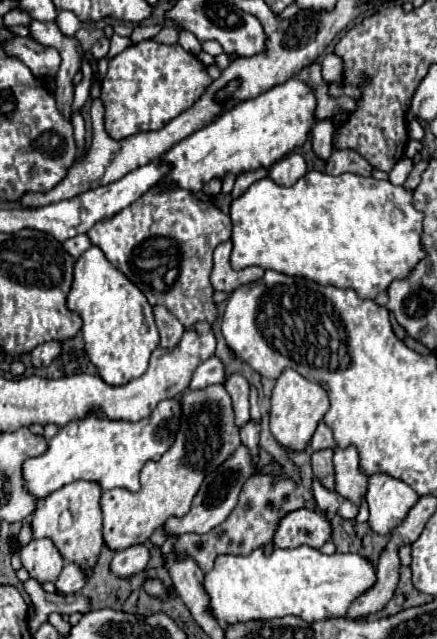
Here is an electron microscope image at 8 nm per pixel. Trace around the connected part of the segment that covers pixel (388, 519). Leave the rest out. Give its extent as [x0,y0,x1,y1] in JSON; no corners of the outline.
[365,474,419,536]

